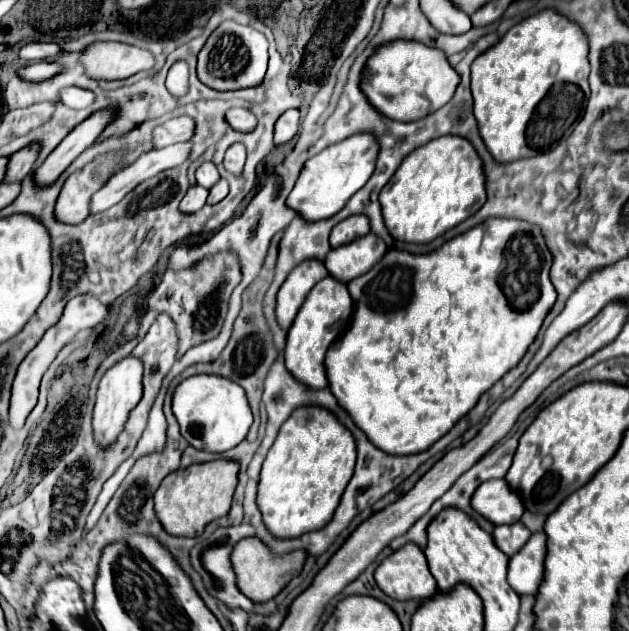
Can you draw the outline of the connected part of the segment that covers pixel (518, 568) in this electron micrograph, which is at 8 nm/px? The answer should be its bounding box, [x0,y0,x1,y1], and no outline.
[507,533,545,595]

